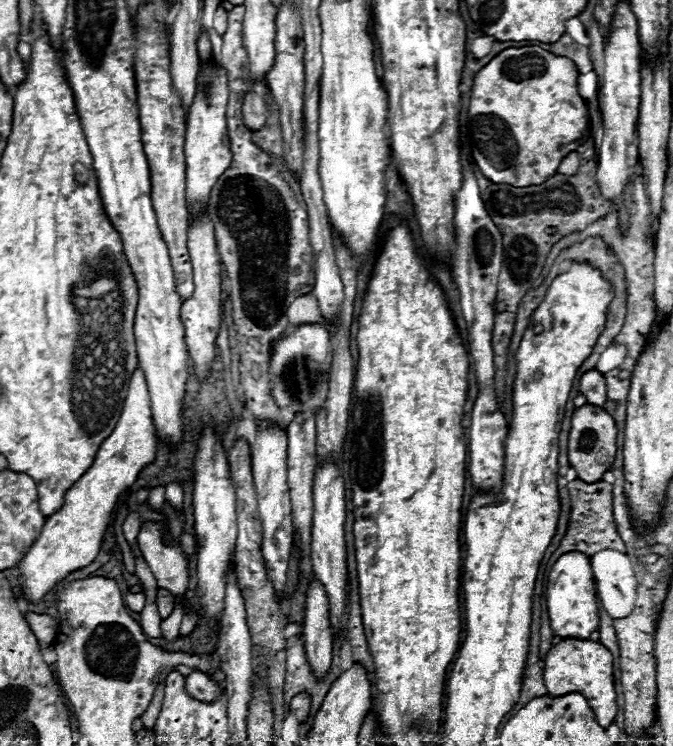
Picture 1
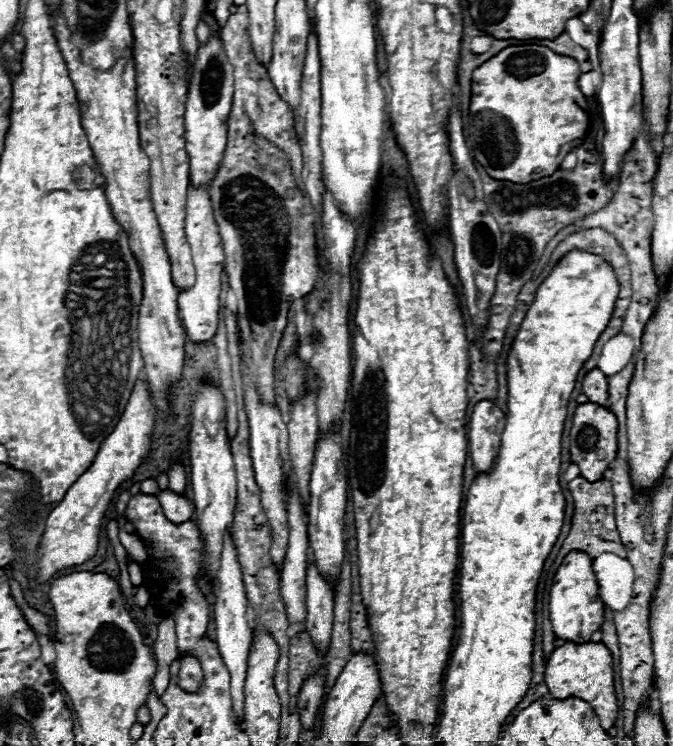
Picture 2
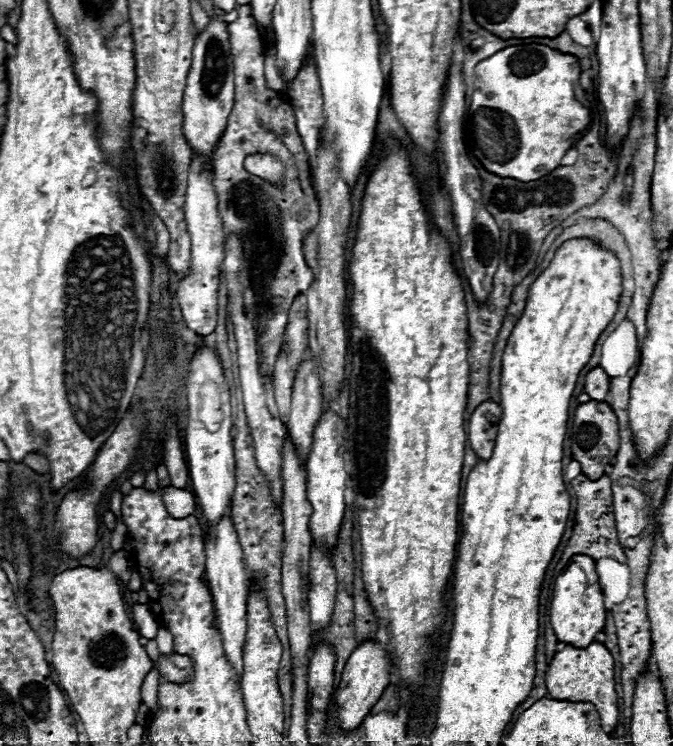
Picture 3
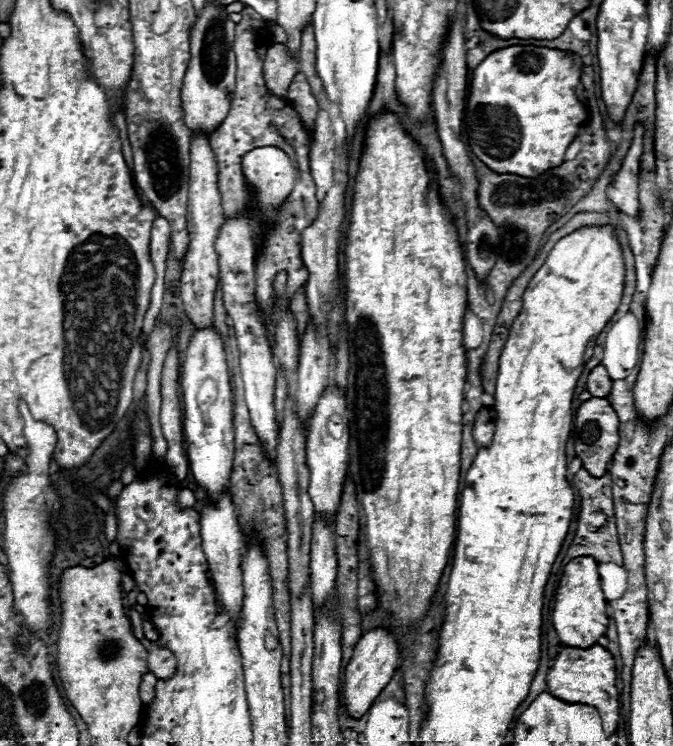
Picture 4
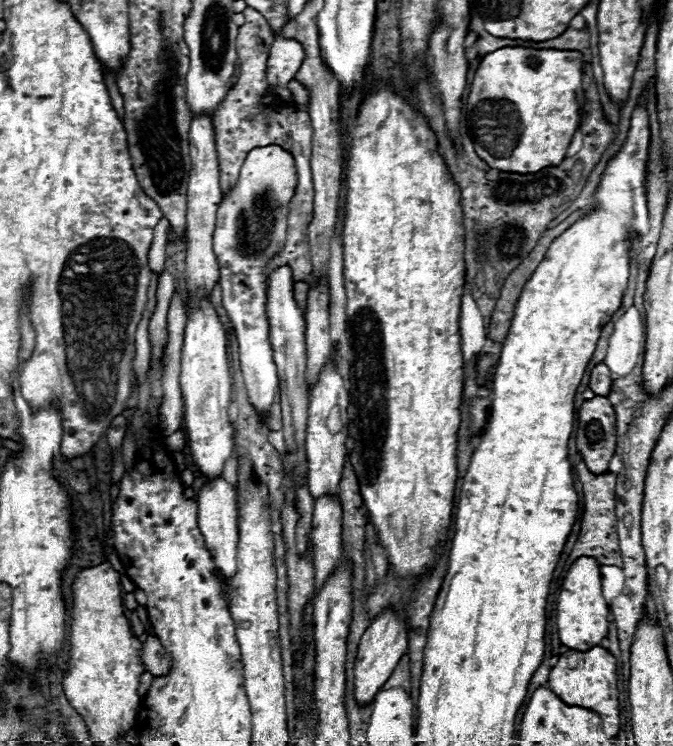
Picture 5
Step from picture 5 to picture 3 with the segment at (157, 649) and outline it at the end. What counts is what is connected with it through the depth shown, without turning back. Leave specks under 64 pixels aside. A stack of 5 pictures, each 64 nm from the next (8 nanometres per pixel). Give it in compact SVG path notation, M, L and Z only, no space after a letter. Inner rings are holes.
M174 654L170 658L160 658L158 670L168 682L188 682L194 678L194 664L190 662L190 658L180 654Z

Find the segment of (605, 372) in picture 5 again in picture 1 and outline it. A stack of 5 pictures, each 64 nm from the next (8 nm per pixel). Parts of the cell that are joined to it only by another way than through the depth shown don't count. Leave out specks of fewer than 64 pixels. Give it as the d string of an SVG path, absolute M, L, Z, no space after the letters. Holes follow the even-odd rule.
M588 370L580 378L580 394L592 406L604 406L606 402L606 380L598 370Z

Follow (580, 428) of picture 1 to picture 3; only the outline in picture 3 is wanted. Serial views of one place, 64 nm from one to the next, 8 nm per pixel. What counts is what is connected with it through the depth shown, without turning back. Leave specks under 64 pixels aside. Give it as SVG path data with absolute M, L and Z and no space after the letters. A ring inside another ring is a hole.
M596 400L580 404L576 408L570 432L574 432L570 436L572 456L574 456L574 460L580 462L582 472L590 480L598 480L600 476L604 476L604 468L610 464L614 454L618 452L618 418L612 412L612 408L606 402L596 402Z

